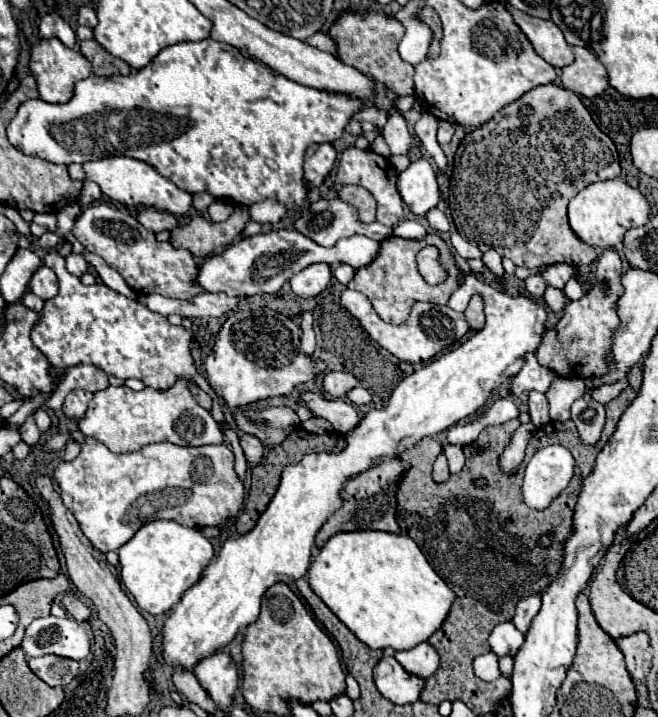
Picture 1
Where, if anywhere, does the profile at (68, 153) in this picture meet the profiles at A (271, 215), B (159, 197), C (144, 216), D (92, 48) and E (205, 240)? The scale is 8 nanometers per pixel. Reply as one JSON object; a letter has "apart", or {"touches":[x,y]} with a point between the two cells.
{"A":{"touches":[274,199]},"B":{"touches":[149,164]},"C":"apart","D":{"touches":[112,74]},"E":{"touches":[241,204]}}

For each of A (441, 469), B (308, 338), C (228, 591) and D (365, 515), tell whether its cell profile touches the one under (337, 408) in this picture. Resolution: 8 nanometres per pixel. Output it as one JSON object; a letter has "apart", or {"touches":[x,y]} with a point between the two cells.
{"A":"apart","B":"apart","C":{"touches":[353,427]},"D":"apart"}

